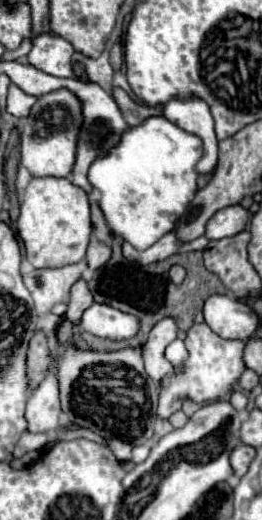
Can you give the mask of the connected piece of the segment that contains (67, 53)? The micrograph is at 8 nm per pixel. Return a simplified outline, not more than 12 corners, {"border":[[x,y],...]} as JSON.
{"border":[[39,34],[29,64],[71,76],[73,46],[61,36]]}

